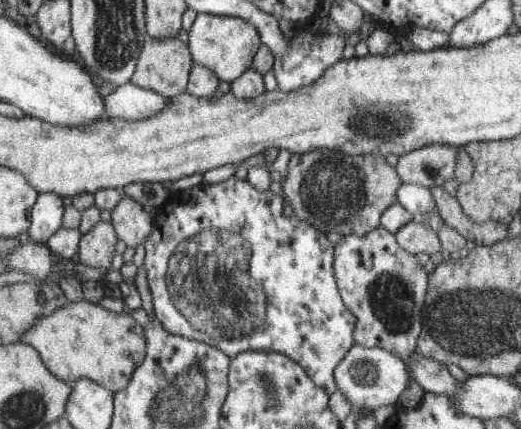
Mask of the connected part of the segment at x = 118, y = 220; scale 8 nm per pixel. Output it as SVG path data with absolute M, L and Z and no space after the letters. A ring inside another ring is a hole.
M123 196L117 207L111 210L111 219L118 232L119 241L125 242L127 248L137 249L143 239L154 229L151 217L141 209L137 200Z

